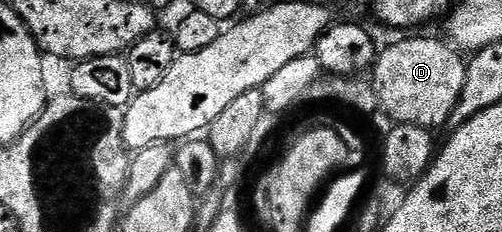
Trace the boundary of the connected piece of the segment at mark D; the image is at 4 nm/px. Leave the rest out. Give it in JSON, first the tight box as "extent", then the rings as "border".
{"extent":[371,35,467,131],"border":[[[409,35],[406,41],[397,41],[394,45],[389,45],[380,50],[377,55],[376,61],[373,62],[371,66],[371,74],[373,73],[373,77],[371,76],[371,84],[373,86],[373,90],[377,92],[377,103],[378,106],[383,110],[385,109],[385,113],[390,117],[390,122],[399,124],[399,125],[414,125],[415,127],[423,127],[424,129],[430,131],[437,131],[437,128],[440,125],[443,127],[449,125],[449,116],[451,115],[451,111],[455,111],[455,103],[459,103],[459,91],[463,91],[463,79],[465,78],[465,66],[467,64],[466,58],[462,56],[460,52],[452,44],[446,43],[444,40],[436,41],[433,37],[413,37],[417,35]]]}

